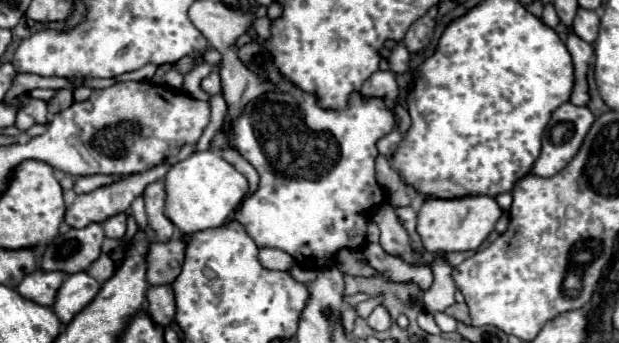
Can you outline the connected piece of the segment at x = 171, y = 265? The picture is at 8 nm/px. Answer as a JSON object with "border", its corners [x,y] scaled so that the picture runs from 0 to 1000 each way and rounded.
{"border":[[[289,697],[283,703],[247,703],[241,726],[241,784],[237,784],[237,819],[244,831],[273,831],[279,825],[279,808],[292,790],[299,714],[292,714]]]}

